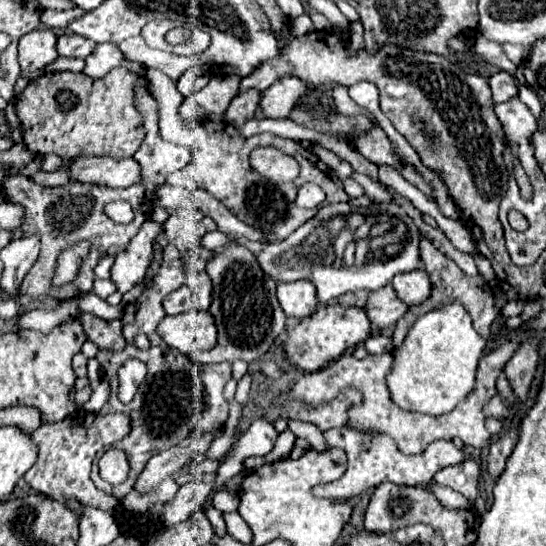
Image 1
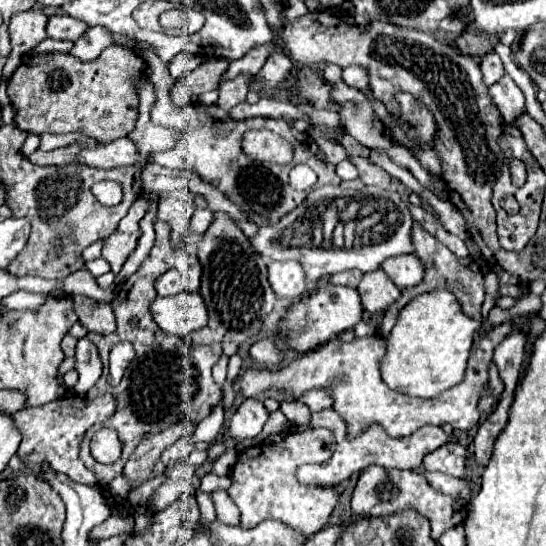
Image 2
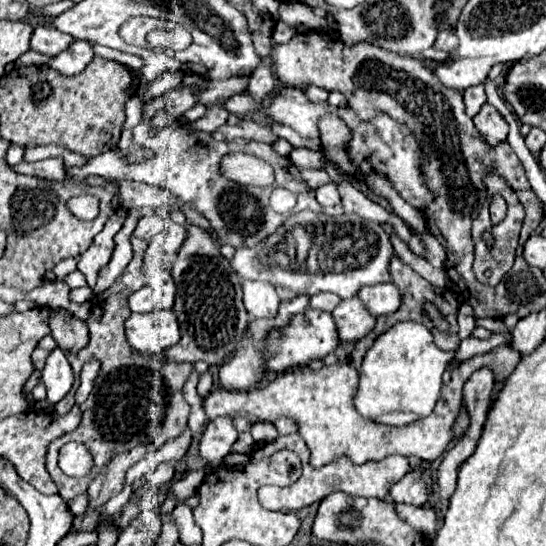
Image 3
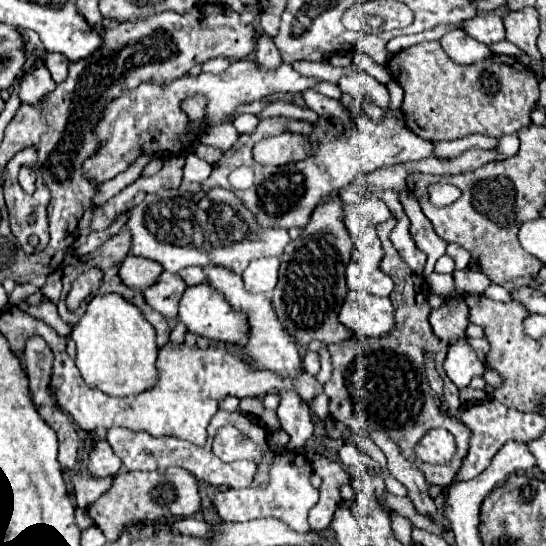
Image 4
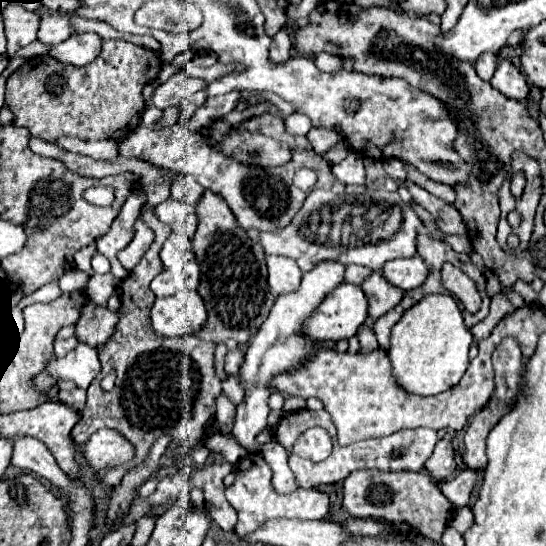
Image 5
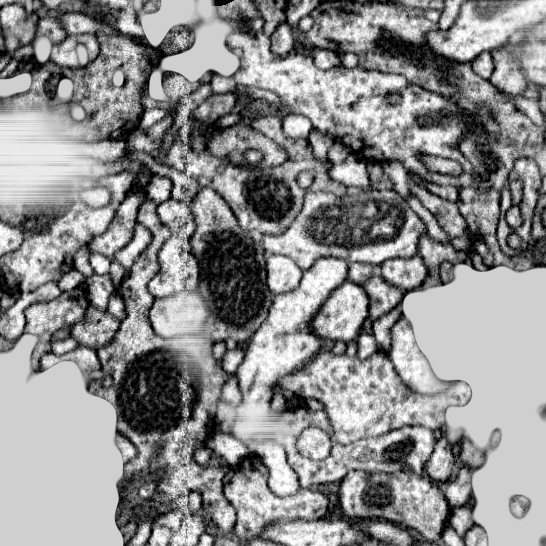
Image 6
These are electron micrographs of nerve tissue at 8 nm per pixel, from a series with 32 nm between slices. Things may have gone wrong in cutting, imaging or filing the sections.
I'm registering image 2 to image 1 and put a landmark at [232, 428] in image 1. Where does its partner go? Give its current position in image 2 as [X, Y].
[222, 410]

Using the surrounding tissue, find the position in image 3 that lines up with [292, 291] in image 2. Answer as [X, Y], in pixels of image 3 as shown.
[266, 314]

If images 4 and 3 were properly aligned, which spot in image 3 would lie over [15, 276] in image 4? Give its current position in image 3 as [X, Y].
[505, 310]

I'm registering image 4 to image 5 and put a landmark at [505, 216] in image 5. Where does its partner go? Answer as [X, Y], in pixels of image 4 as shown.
[40, 216]

